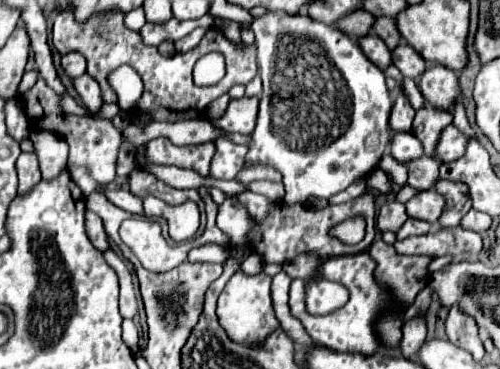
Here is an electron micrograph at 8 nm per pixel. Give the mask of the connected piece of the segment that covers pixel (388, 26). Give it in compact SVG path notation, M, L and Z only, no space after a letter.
M381 16L381 18L375 20L373 32L389 46L389 50L393 50L399 44L399 40L401 40L399 30L397 30L397 40L395 40L395 20L393 18L387 18L387 16Z

